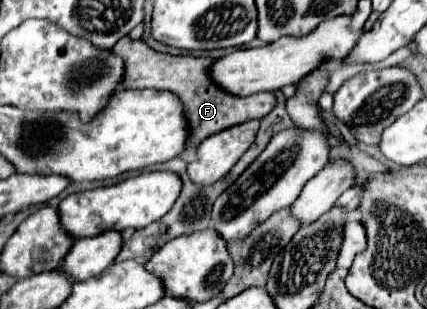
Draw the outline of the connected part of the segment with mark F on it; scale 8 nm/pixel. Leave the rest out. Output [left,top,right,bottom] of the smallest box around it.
[111,36,275,148]

